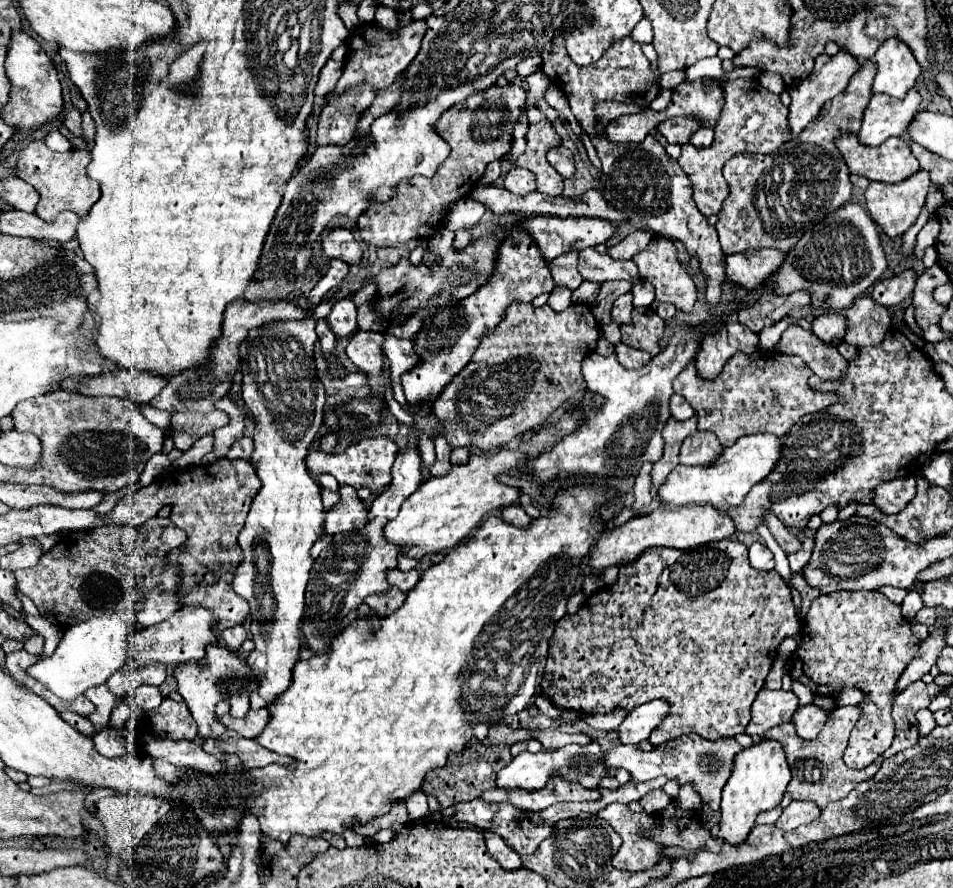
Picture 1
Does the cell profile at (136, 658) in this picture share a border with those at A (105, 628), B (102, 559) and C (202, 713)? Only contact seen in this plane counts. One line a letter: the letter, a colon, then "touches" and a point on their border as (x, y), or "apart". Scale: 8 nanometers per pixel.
A: touches (129, 648)
B: touches (161, 621)
C: touches (207, 645)

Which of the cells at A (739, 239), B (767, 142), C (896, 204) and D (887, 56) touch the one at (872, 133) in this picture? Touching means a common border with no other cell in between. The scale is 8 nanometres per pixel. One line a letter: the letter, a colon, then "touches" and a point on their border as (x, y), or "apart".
A: touches (863, 112)
B: apart
C: apart
D: touches (895, 97)

